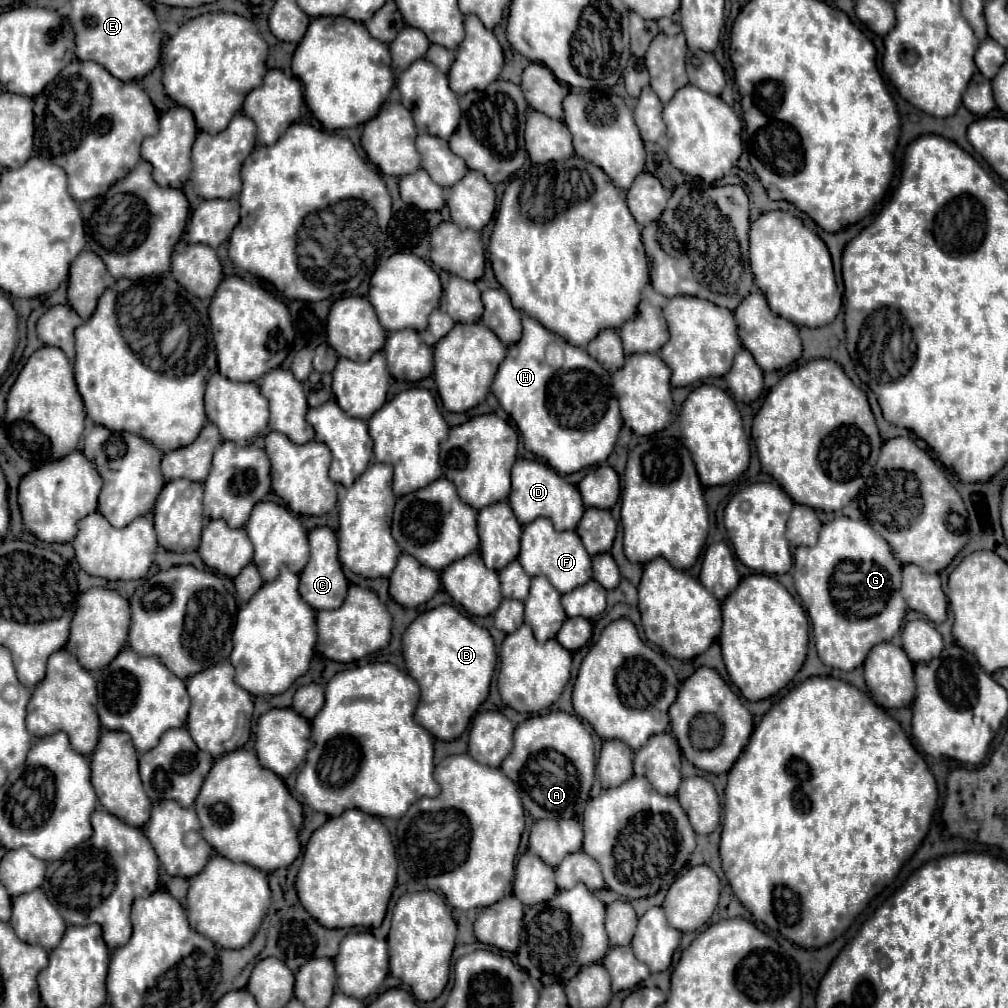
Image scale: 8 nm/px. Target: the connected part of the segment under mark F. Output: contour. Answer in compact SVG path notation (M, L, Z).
M535 519L523 527L519 563L527 575L547 577L559 593L569 593L591 579L591 557L587 555L583 543L579 543L579 535L575 535L575 531L555 531L551 519Z

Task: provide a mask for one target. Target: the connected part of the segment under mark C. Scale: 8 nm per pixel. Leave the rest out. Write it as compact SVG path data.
M315 527L309 533L309 547L311 547L311 557L307 567L301 571L301 585L299 593L301 597L317 611L321 609L335 609L343 605L343 599L347 595L349 581L343 575L341 563L337 559L337 535L329 527Z

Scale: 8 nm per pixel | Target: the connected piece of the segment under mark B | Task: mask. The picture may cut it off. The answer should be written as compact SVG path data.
M439 605L421 613L403 635L407 673L421 687L415 719L437 739L453 741L463 735L471 717L489 695L497 663L493 637L453 605Z

